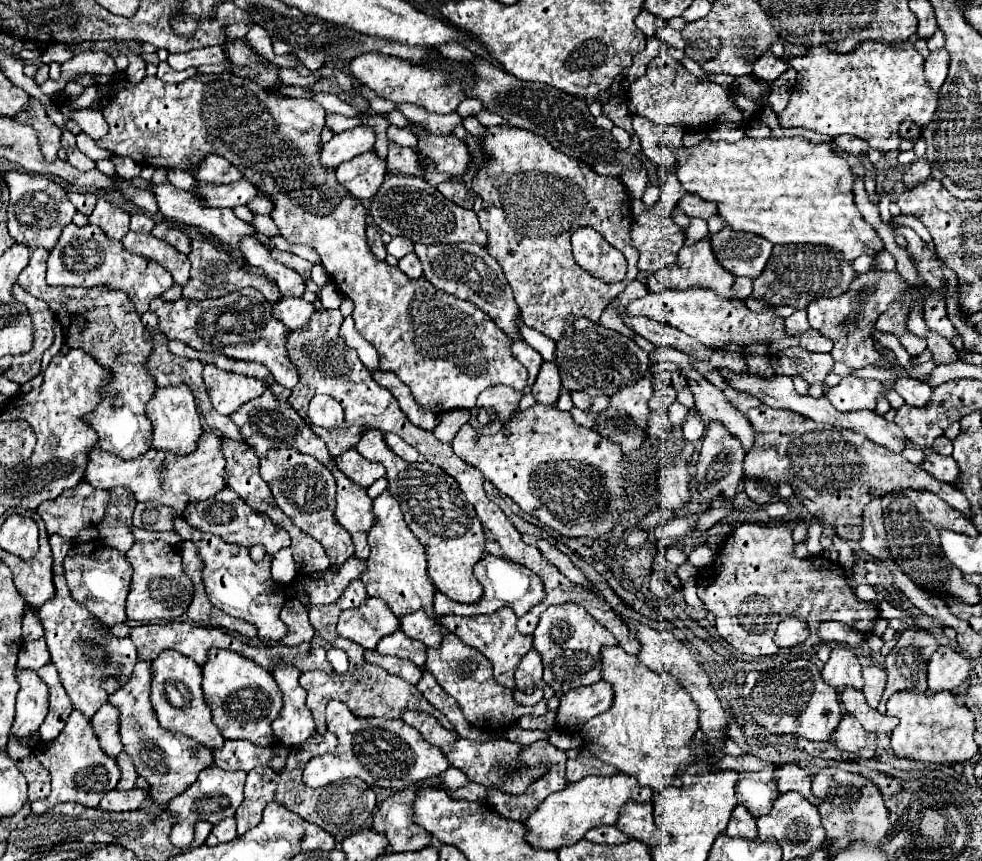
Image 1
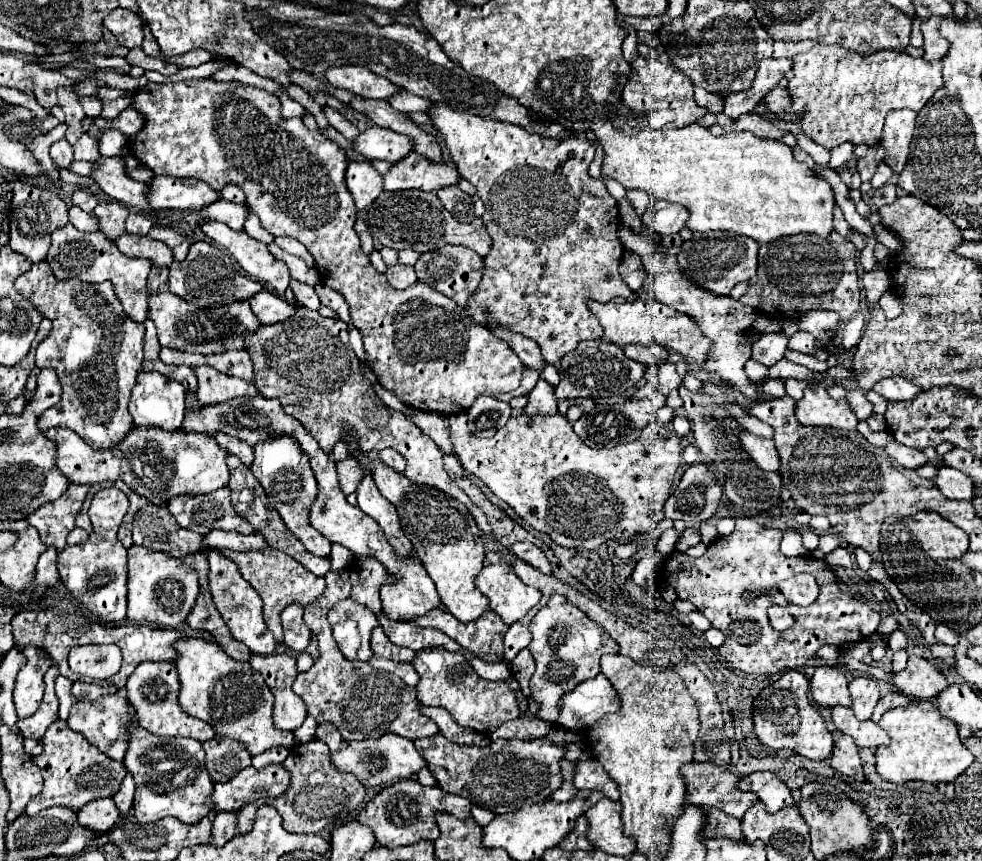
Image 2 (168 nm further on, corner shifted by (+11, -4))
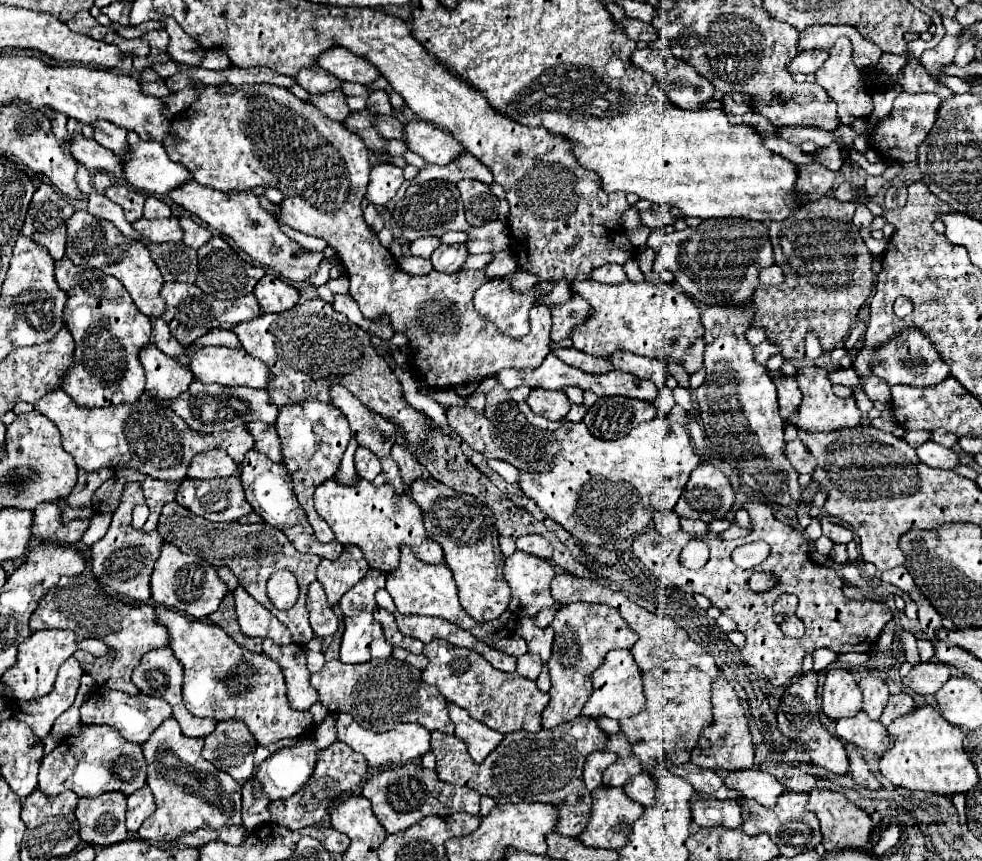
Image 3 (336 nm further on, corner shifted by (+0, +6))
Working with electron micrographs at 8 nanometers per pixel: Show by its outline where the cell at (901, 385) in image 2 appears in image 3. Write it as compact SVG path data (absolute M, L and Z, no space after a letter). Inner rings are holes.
M905 327L891 339L891 343L883 343L873 359L871 359L871 371L881 377L885 383L893 385L911 385L911 387L931 387L947 379L949 367L943 363L939 353L933 349L933 343L915 327Z

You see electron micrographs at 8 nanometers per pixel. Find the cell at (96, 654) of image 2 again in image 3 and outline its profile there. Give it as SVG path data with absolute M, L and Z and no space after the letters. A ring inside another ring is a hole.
M45 629L45 631L35 631L27 641L23 641L19 645L19 655L17 655L17 663L7 669L1 675L1 681L5 681L5 695L11 699L37 699L43 697L47 693L51 693L55 677L59 667L77 651L77 649L85 649L93 655L111 655L111 651L107 651L107 645L103 641L97 639L81 639L77 637L73 631L67 629Z

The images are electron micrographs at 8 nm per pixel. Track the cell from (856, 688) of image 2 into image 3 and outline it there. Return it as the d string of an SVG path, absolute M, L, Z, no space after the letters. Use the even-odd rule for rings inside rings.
M871 673L859 681L859 689L863 693L863 711L869 715L869 719L877 721L889 699L887 683L879 675Z

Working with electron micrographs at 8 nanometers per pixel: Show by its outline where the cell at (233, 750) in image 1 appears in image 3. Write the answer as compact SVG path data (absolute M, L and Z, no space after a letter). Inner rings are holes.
M231 719L217 723L215 731L205 737L201 755L243 785L253 773L255 747L257 743L251 731L241 721Z

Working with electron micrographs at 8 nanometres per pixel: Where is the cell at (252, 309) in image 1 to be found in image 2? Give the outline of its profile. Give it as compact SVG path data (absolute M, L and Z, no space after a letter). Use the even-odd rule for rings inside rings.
M156 293L148 299L148 317L156 323L158 341L162 347L172 347L178 351L192 351L202 355L224 353L230 349L244 349L246 337L256 333L260 321L252 313L248 301L232 301L222 307L196 309L186 303L182 297L172 293Z

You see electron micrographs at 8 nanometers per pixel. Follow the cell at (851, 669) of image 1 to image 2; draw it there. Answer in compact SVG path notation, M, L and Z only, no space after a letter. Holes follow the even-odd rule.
M816 667L810 679L810 695L822 707L850 705L848 679L838 667Z

